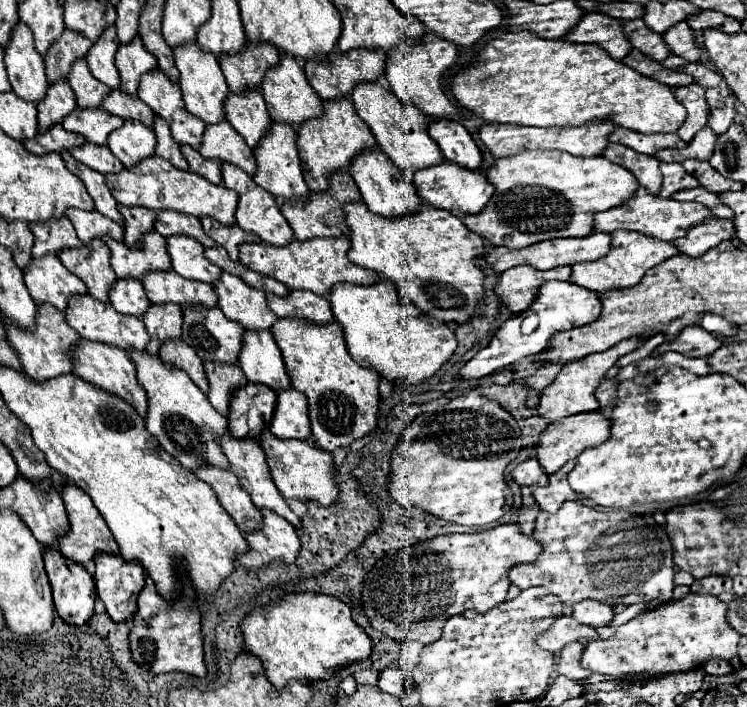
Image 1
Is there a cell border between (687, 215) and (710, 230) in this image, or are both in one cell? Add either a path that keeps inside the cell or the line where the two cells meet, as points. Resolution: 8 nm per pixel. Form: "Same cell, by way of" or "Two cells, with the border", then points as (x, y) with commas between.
Two cells, with the border (672, 242), (679, 240), (679, 237), (686, 236), (687, 231), (689, 231), (689, 229), (693, 225), (700, 224), (704, 220), (710, 219), (712, 216)

